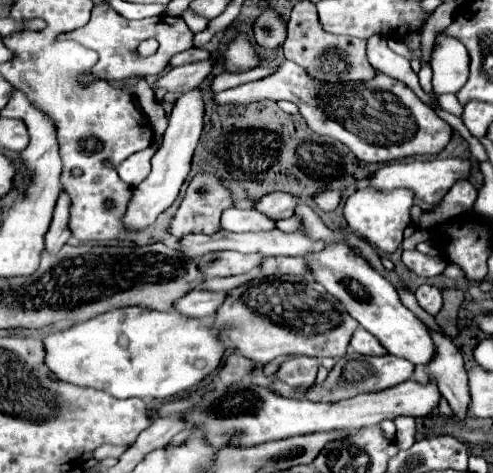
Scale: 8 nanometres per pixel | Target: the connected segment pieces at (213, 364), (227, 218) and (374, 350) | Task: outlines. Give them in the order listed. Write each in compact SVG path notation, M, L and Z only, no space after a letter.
M137 306L109 310L87 322L79 322L67 330L49 334L43 338L43 344L45 364L57 380L81 388L103 390L115 398L171 398L199 384L209 372L213 372L219 366L223 358L223 346L217 340L217 334L205 324L201 324L201 320L185 318L177 312L155 312Z
M253 204L253 208L229 208L221 216L221 228L223 230L229 230L229 232L259 232L259 230L273 230L275 228L275 222L273 220L269 220L267 216L263 216L257 210L250 209L255 209L255 204Z
M357 328L353 332L353 336L351 336L351 348L355 352L359 352L359 354L365 354L365 356L369 356L369 354L371 356L385 354L385 348L379 344L379 340L373 334L369 334L367 330L363 330L363 328Z

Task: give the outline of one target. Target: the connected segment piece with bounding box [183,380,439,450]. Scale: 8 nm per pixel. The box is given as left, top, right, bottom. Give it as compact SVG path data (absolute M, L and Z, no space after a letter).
M241 380L239 384L231 384L229 390L211 390L207 392L193 410L183 416L183 422L195 430L199 430L205 440L209 440L211 448L243 448L243 446L257 446L269 440L283 440L291 436L315 434L315 432L331 432L343 428L365 428L377 426L381 420L401 414L411 416L425 416L439 404L439 390L435 382L421 386L417 382L403 382L393 388L359 394L355 398L347 398L335 404L325 402L311 402L311 400L295 400L285 398L271 388L263 388L253 384L251 380Z

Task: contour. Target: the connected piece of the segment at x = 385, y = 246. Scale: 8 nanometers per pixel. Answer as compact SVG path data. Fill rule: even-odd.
M373 188L357 190L345 200L343 216L351 230L367 238L373 246L377 246L385 254L393 254L403 242L403 230L409 224L409 208L413 204L413 194L409 190L391 190L391 192L375 192Z

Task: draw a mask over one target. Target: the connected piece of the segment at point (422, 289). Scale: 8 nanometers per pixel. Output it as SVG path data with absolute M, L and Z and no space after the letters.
M421 284L421 286L417 288L415 296L417 296L419 306L421 306L427 314L435 316L435 314L441 310L441 292L439 292L435 286Z

